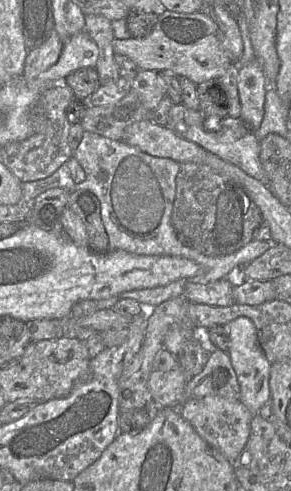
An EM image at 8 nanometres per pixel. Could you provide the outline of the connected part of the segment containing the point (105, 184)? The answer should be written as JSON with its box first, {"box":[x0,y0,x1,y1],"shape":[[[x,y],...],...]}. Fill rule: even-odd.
{"box":[21,131,272,310],"shape":[[[84,131],[82,140],[72,156],[85,173],[83,182],[75,183],[71,178],[69,167],[63,164],[47,178],[21,182],[22,200],[34,202],[37,196],[51,188],[62,188],[69,193],[78,190],[90,191],[100,201],[101,219],[109,238],[109,250],[123,250],[135,255],[181,257],[195,262],[201,268],[201,273],[193,277],[178,279],[164,286],[122,292],[98,300],[97,310],[111,309],[122,299],[134,300],[145,309],[151,310],[167,300],[183,297],[187,283],[207,284],[233,278],[244,266],[260,257],[272,246],[272,239],[270,241],[252,239],[233,254],[210,257],[181,244],[171,223],[176,177],[180,164],[170,158],[154,157],[122,140],[111,140],[88,131]]]}

